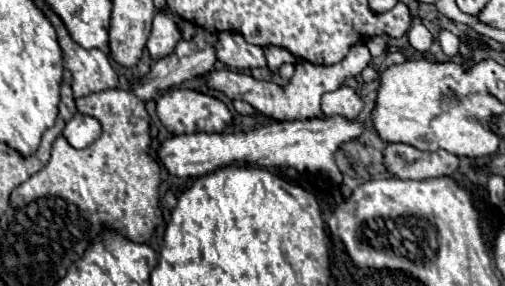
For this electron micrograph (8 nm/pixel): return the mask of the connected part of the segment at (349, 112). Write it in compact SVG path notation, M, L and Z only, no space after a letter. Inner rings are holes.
M340 86L334 92L326 92L322 96L322 112L326 116L344 116L344 118L356 118L364 108L362 98L358 92L350 86Z

